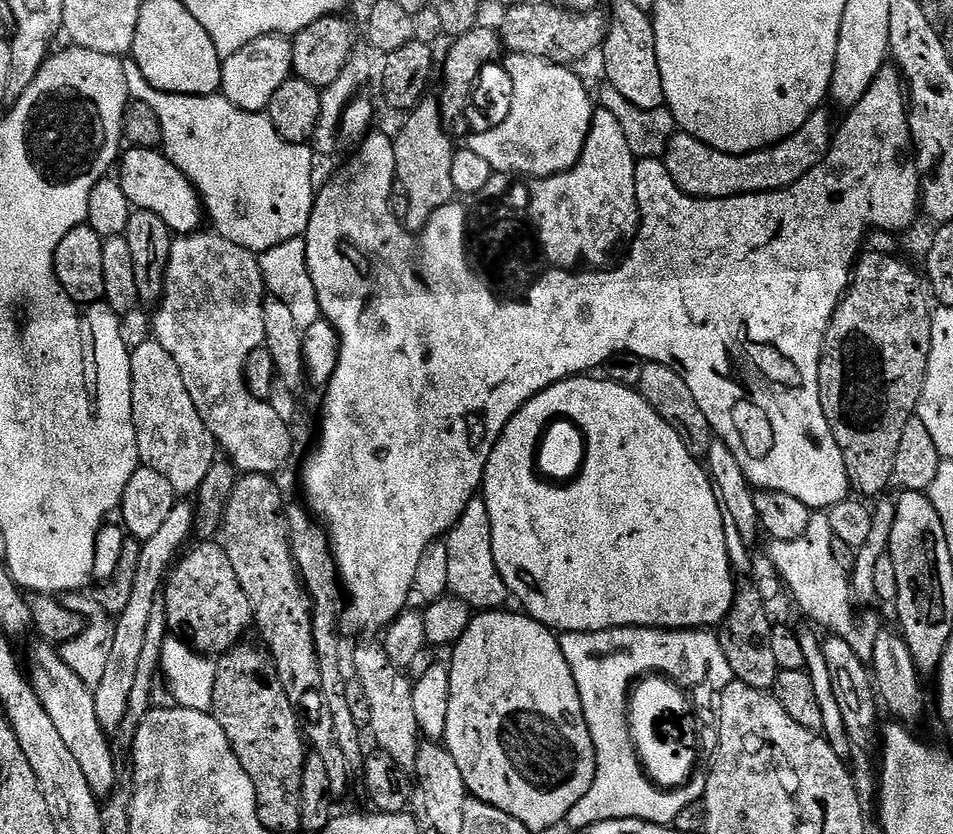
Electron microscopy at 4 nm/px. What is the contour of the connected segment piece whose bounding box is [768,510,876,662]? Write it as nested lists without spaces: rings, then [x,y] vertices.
[[[813,511],[806,530],[793,540],[772,540],[768,554],[777,572],[784,576],[784,584],[789,588],[795,607],[805,612],[816,624],[821,624],[834,636],[840,636],[854,648],[865,662],[872,659],[872,647],[876,632],[868,624],[859,624],[852,617],[854,597],[849,573],[843,572],[830,550],[830,522],[827,511]]]

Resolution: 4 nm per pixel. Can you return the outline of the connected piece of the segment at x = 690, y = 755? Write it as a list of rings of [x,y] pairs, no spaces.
[[[637,671],[630,678],[630,690],[624,694],[624,732],[628,732],[628,744],[634,749],[639,777],[645,779],[648,788],[657,794],[673,793],[676,788],[688,783],[696,764],[696,720],[692,717],[692,708],[684,697],[684,688],[672,684],[666,678],[650,678],[650,674]]]

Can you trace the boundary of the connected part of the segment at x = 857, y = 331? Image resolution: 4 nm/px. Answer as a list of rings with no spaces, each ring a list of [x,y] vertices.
[[[863,255],[856,267],[852,269],[852,282],[848,285],[848,290],[840,300],[840,305],[836,307],[836,312],[832,316],[830,326],[824,335],[824,349],[820,355],[820,369],[818,370],[818,382],[820,383],[820,397],[822,398],[822,410],[826,414],[826,422],[830,422],[830,430],[842,450],[842,458],[846,462],[846,474],[848,483],[853,493],[861,497],[879,497],[891,485],[894,480],[894,458],[898,458],[898,446],[902,442],[902,430],[906,427],[906,422],[916,415],[916,408],[920,405],[920,396],[924,393],[924,383],[926,382],[926,366],[930,362],[930,326],[932,325],[933,309],[930,305],[930,296],[926,291],[925,281],[921,273],[916,272],[904,260],[899,260],[899,255]]]

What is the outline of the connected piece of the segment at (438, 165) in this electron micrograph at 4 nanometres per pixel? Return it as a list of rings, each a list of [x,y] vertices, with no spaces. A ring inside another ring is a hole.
[[[425,95],[403,120],[400,133],[395,133],[392,141],[396,179],[404,183],[410,198],[410,214],[406,214],[402,223],[409,232],[419,234],[433,214],[442,206],[453,203],[457,195],[452,174],[457,145],[445,129],[444,120],[440,117],[440,101],[435,95]]]

